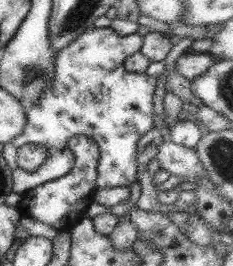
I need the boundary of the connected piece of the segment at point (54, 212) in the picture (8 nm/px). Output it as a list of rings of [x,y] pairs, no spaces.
[[[86,137],[70,138],[67,142],[67,151],[74,153],[74,162],[69,173],[25,191],[21,194],[22,199],[18,205],[21,217],[50,225],[52,229],[59,229],[61,232],[68,231],[80,218],[86,217],[86,209],[93,201],[93,195],[97,189],[95,180],[99,152],[94,141]]]

